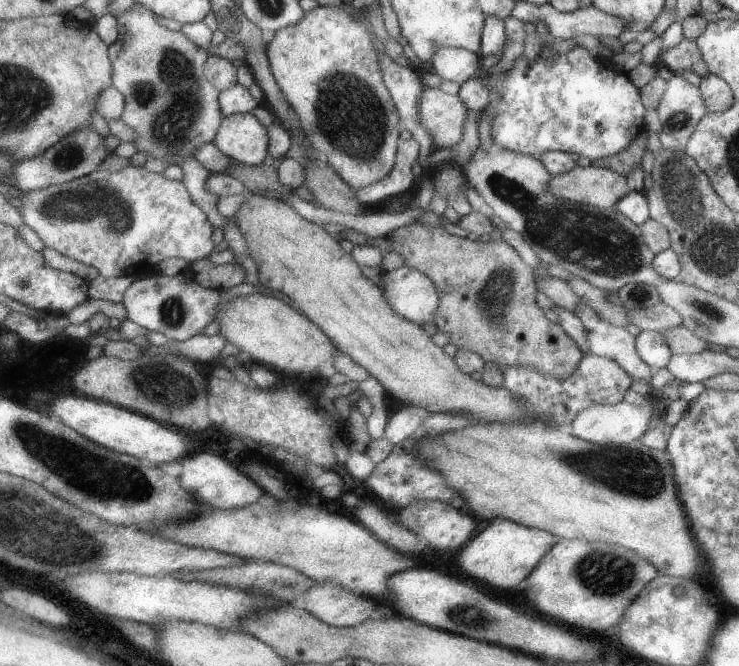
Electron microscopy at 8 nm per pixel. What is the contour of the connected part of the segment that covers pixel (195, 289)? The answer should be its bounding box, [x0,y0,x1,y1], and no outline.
[125,273,221,341]

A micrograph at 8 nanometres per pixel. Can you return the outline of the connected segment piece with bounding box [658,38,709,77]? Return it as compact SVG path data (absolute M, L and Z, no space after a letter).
M681 39L681 42L664 51L662 55L659 54L658 58L658 63L665 65L674 74L688 70L704 77L709 73L697 43L691 39Z

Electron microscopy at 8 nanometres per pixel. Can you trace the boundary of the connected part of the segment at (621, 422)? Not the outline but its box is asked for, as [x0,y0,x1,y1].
[566,380,681,445]

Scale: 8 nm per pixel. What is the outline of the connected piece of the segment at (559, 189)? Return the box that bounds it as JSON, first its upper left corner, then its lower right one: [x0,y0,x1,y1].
[546,164,631,209]

